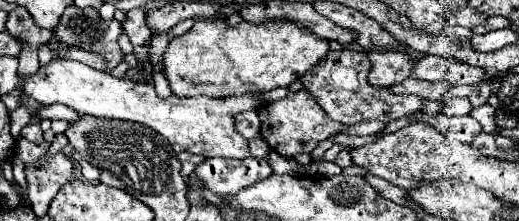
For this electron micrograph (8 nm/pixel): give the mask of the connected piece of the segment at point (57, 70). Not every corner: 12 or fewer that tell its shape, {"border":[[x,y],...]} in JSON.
{"border":[[53,59],[23,77],[43,105],[125,119],[175,153],[245,159],[235,113],[259,95],[157,97],[153,85]]}

